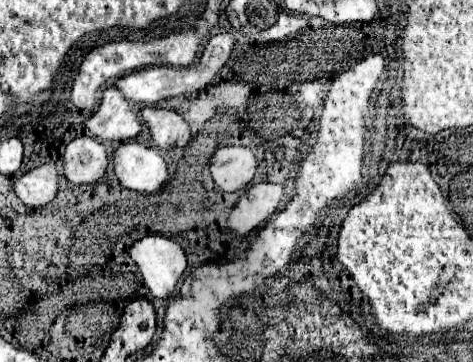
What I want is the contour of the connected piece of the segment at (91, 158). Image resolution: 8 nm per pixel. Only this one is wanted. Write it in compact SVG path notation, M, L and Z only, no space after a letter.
M77 137L73 139L63 155L65 177L75 183L95 183L105 175L107 169L107 151L93 137Z

